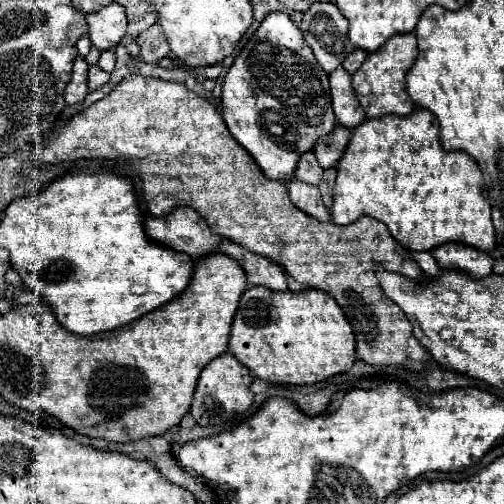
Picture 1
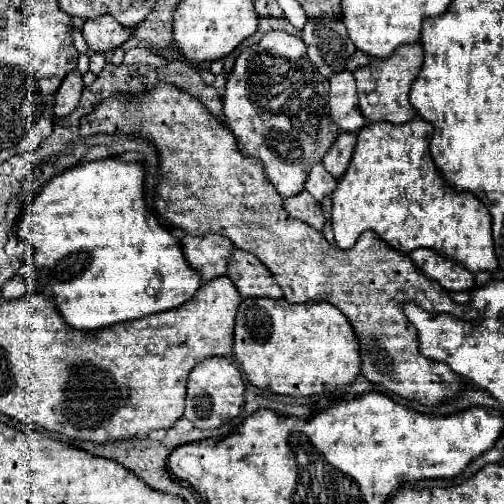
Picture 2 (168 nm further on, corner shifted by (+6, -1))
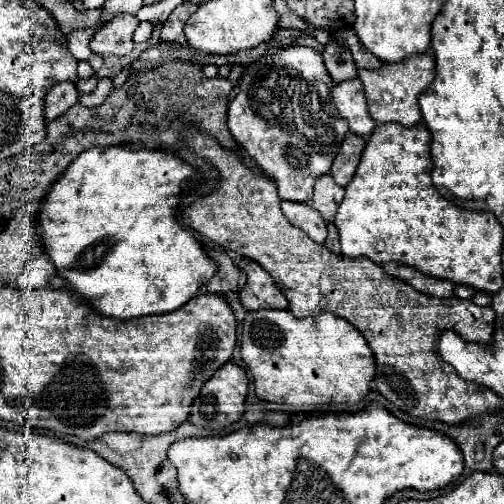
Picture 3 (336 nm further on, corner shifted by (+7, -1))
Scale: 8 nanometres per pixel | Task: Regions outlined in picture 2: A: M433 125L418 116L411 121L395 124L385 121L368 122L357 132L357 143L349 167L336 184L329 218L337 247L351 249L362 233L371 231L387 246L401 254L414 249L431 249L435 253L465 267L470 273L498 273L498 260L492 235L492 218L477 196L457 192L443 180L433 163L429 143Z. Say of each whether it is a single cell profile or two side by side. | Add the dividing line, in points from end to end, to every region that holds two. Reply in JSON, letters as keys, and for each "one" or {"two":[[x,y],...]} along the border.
{"A":"one"}

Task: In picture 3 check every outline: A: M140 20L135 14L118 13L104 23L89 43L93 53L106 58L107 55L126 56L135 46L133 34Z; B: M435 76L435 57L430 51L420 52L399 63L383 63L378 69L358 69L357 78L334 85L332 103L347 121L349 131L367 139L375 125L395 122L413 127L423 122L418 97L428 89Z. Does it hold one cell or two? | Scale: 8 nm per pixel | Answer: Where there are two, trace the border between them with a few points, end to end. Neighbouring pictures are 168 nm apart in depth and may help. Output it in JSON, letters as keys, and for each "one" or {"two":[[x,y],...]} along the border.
{"A":"one","B":{"two":[[356,78],[362,84],[368,114],[377,123]]}}

